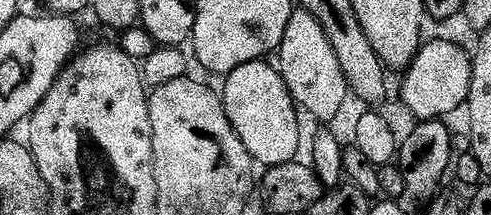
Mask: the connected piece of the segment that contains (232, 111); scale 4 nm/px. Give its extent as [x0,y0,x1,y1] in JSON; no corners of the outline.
[221,60,303,166]

